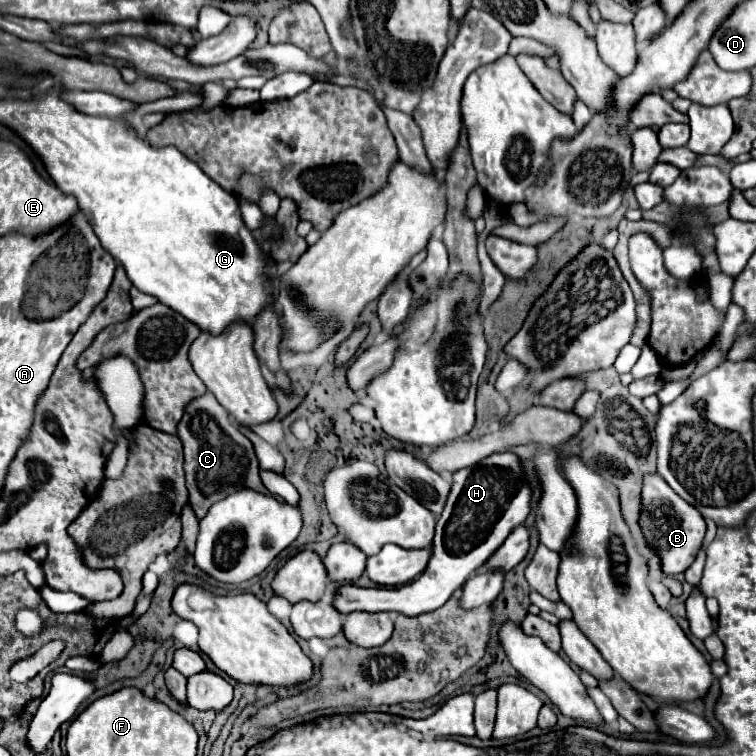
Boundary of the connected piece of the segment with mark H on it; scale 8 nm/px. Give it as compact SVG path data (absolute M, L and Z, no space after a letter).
M511 452L491 454L477 466L455 472L447 504L435 526L433 554L427 570L411 584L397 588L359 588L355 584L343 584L335 592L333 606L341 614L363 610L403 612L405 616L419 616L441 608L451 594L461 588L463 582L505 542L509 532L525 522L529 516L529 498L531 492L519 472L519 460Z

